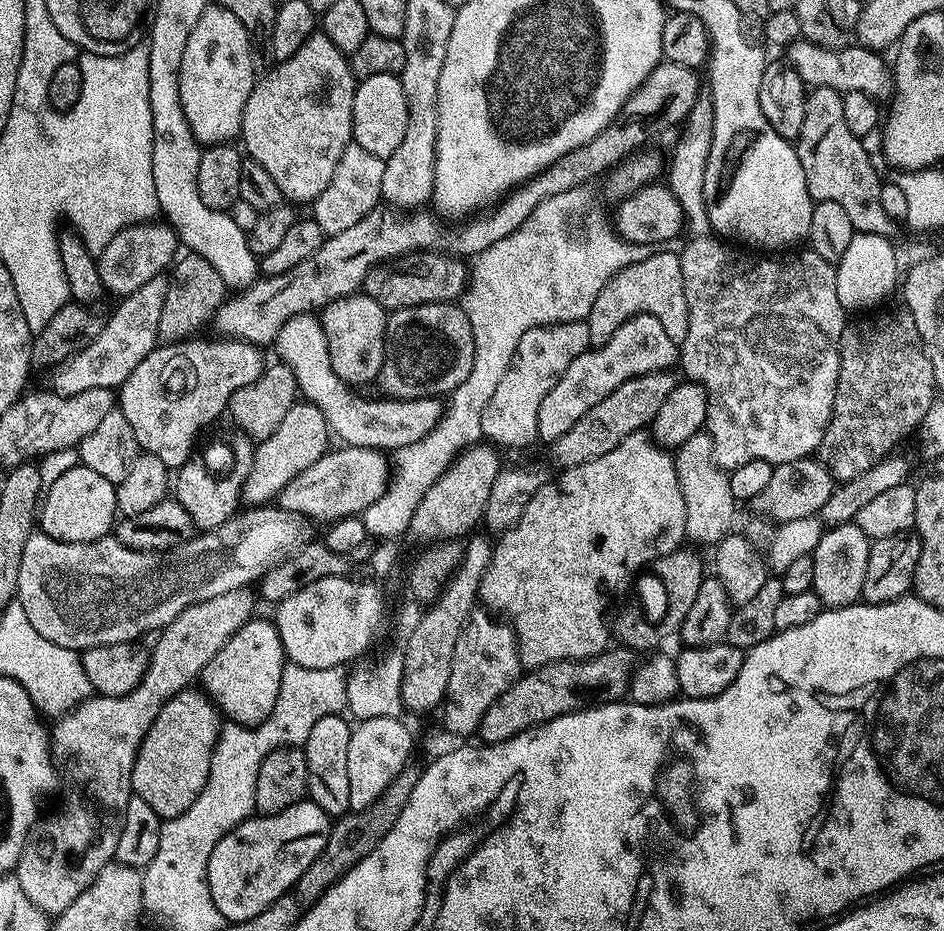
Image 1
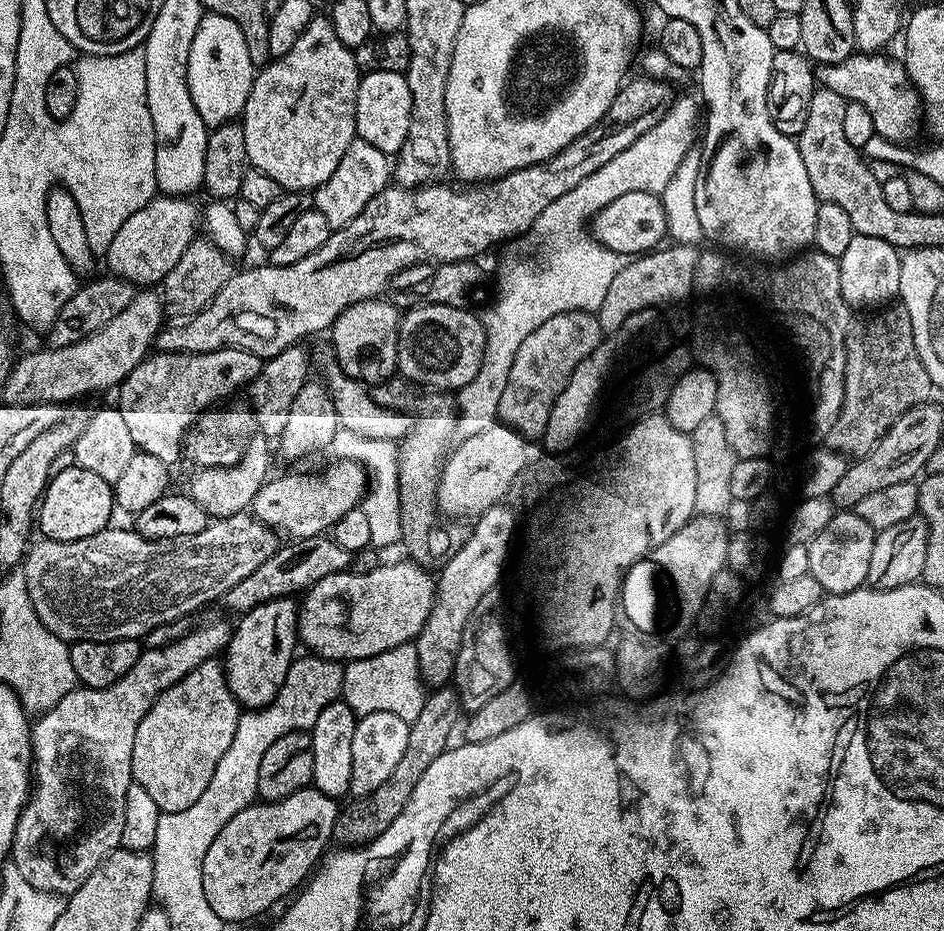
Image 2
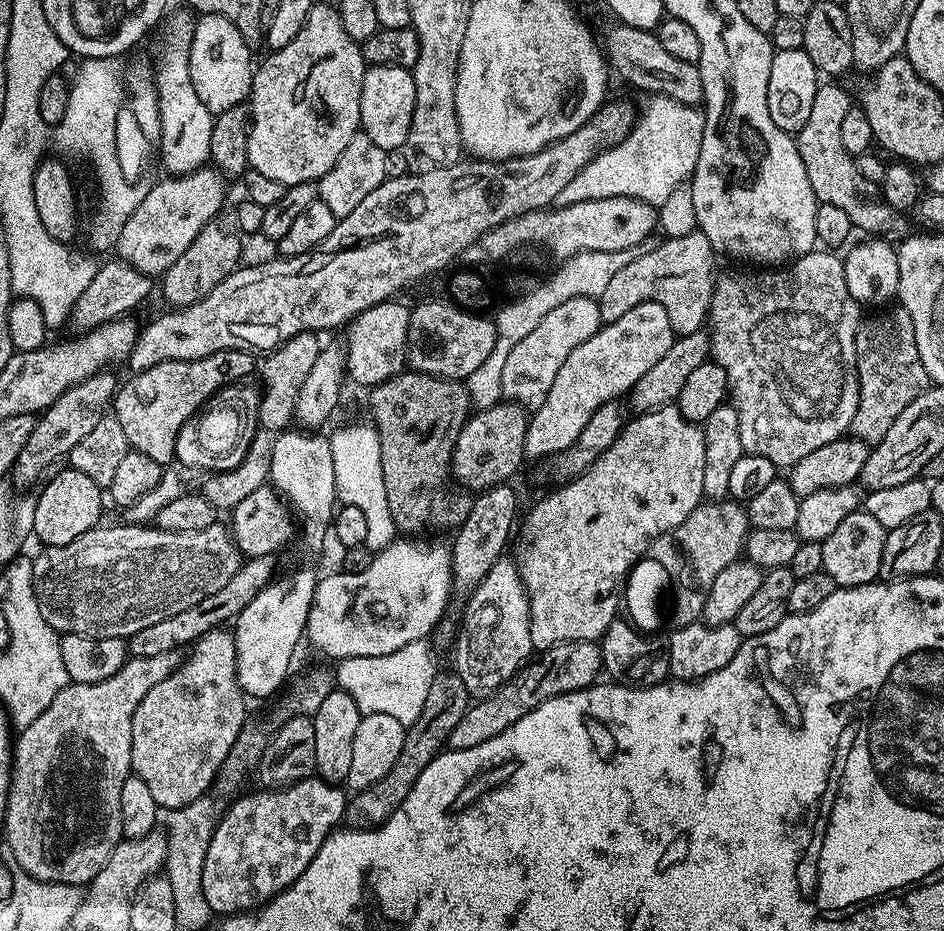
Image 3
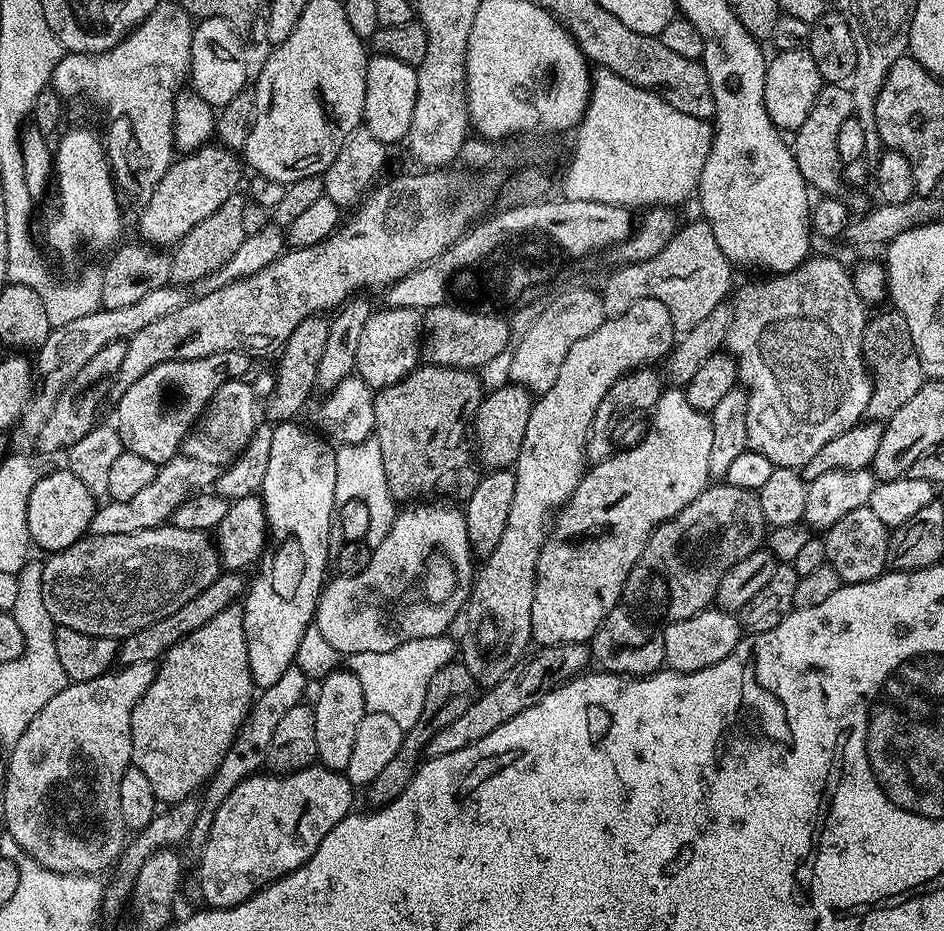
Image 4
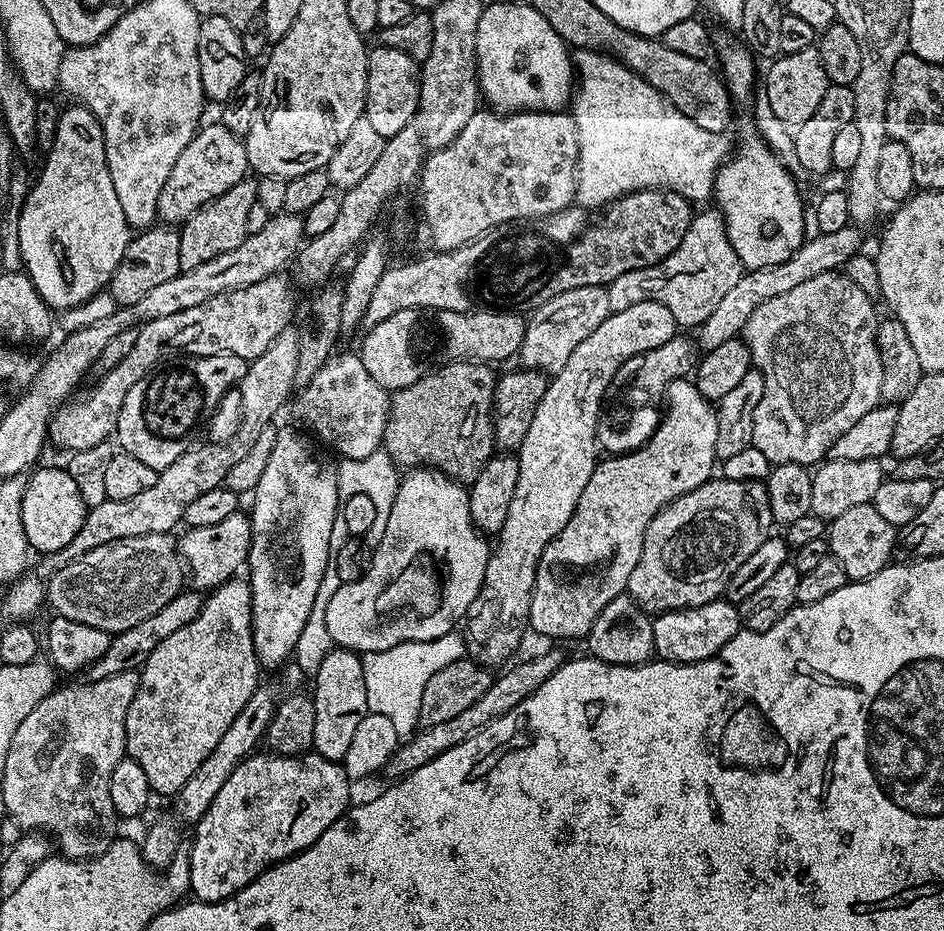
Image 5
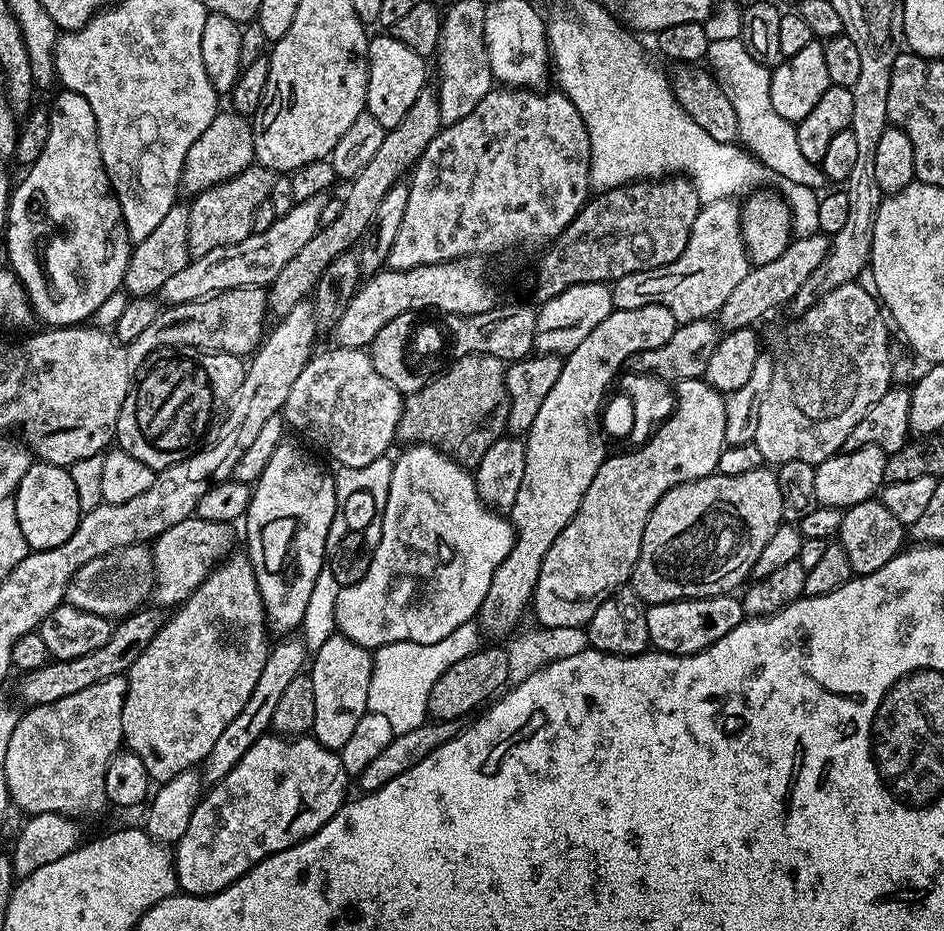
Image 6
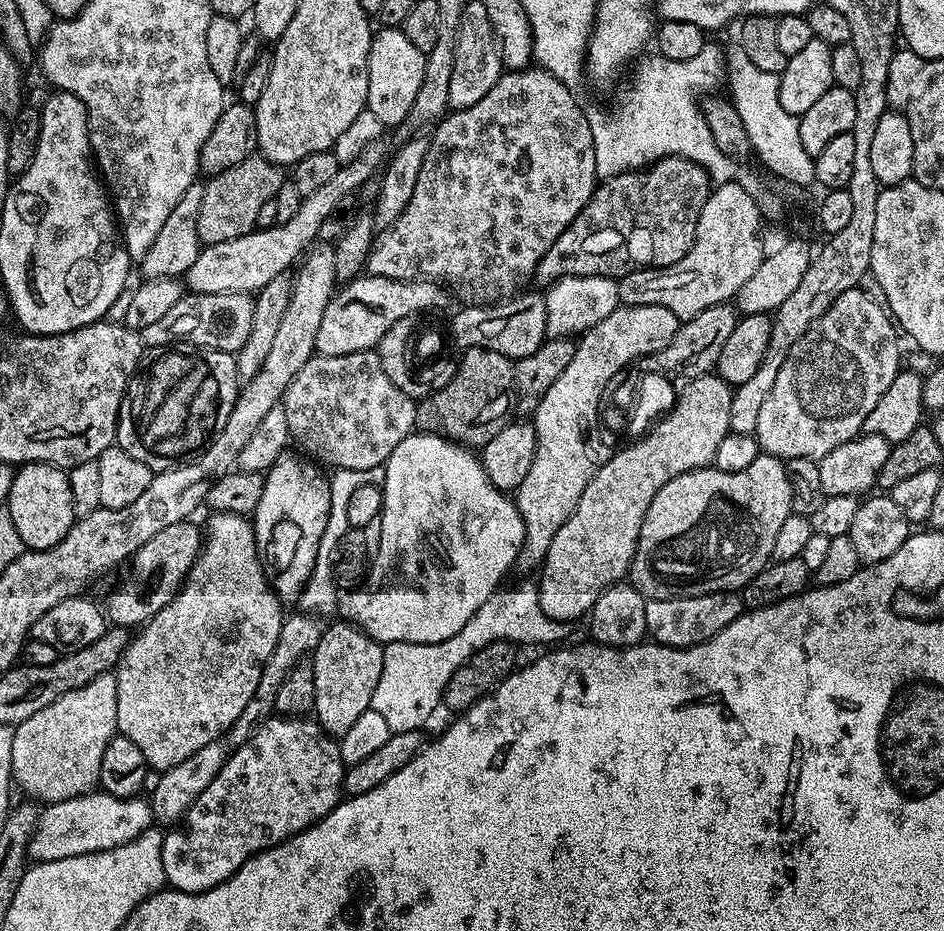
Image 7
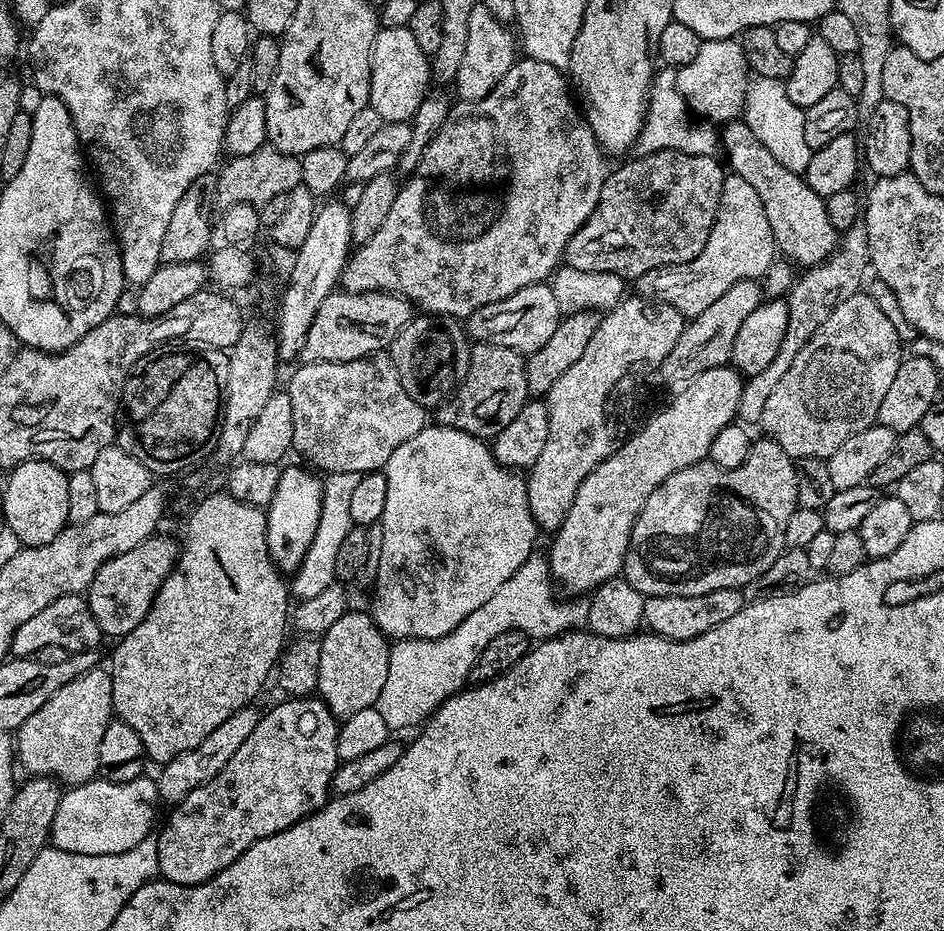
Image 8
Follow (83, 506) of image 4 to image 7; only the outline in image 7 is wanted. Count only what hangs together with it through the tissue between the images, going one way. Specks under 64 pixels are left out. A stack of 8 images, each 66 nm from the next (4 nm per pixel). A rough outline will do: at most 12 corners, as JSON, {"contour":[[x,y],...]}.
{"contour":[[26,464],[6,509],[25,549],[58,546],[76,523],[67,471]]}

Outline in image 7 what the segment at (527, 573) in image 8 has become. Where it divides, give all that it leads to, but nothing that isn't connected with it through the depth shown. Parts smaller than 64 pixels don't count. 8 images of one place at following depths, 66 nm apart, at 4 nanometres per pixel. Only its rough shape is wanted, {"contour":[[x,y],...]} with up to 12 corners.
{"contour":[[540,589],[496,591],[454,634],[384,645],[371,711],[421,731],[482,646],[556,646],[569,625]]}

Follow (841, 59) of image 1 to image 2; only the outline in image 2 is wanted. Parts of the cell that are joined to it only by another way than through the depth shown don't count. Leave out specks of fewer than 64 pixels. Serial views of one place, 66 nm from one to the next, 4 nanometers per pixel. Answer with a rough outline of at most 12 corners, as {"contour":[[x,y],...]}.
{"contour":[[857,51],[815,69],[866,106],[877,136],[907,145],[922,120],[903,63]]}

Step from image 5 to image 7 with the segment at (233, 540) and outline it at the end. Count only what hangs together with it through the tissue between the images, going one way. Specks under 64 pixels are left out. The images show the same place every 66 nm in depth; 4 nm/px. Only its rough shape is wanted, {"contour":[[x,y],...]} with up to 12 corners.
{"contour":[[191,519],[154,534],[108,596],[115,627],[148,623],[188,575],[202,543]]}

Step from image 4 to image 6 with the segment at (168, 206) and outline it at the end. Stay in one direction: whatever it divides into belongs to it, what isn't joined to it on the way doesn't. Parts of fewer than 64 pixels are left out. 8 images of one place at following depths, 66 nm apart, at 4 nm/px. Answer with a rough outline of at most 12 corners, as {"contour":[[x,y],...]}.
{"contour":[[217,111],[186,154],[180,188],[205,192],[255,159],[249,117]]}

